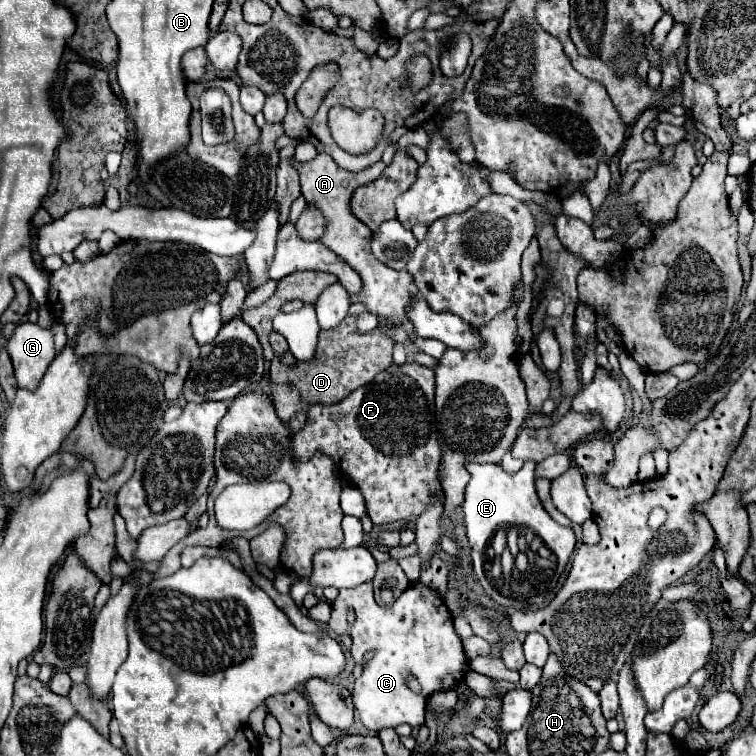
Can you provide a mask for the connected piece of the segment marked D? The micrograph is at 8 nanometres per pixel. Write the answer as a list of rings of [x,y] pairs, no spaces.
[[[357,315],[345,317],[337,327],[329,331],[319,331],[319,343],[313,359],[297,361],[295,365],[287,365],[283,355],[287,353],[287,341],[281,333],[273,331],[269,343],[275,351],[275,357],[269,365],[269,377],[273,383],[291,383],[301,391],[301,397],[307,403],[339,403],[353,389],[369,383],[377,373],[387,369],[393,363],[393,335],[383,333],[381,329],[373,329],[369,333],[357,331]]]

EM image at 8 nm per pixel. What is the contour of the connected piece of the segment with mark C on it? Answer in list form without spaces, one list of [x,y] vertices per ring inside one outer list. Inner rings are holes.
[[[371,581],[361,583],[353,589],[341,589],[337,599],[331,605],[333,605],[333,611],[331,611],[331,619],[327,623],[329,629],[337,637],[343,637],[343,635],[351,637],[351,655],[353,655],[355,663],[363,667],[361,677],[355,681],[353,703],[359,711],[361,723],[367,729],[379,731],[383,727],[397,727],[401,723],[409,723],[411,727],[423,725],[423,713],[425,713],[425,703],[427,703],[429,695],[433,695],[435,691],[453,689],[465,679],[469,663],[467,663],[467,657],[463,651],[463,643],[453,629],[453,615],[449,613],[447,605],[443,605],[443,599],[439,597],[439,593],[435,589],[423,585],[421,581],[411,581],[409,587],[399,597],[399,601],[395,601],[391,607],[381,607],[375,603]],[[369,649],[375,651],[375,657],[371,661],[363,661],[363,655]],[[409,675],[413,675],[421,683],[423,691],[419,695],[407,687]]]

